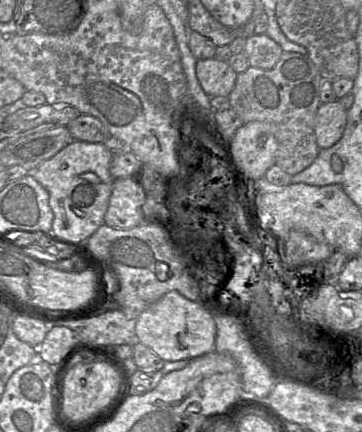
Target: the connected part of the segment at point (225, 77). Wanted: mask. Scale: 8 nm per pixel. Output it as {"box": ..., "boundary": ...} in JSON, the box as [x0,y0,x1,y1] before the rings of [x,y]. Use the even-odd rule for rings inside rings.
{"box":[196,57,238,97],"boundary":[[[216,57],[200,59],[196,63],[196,76],[204,90],[210,97],[229,97],[236,82],[238,73],[227,61]]]}

